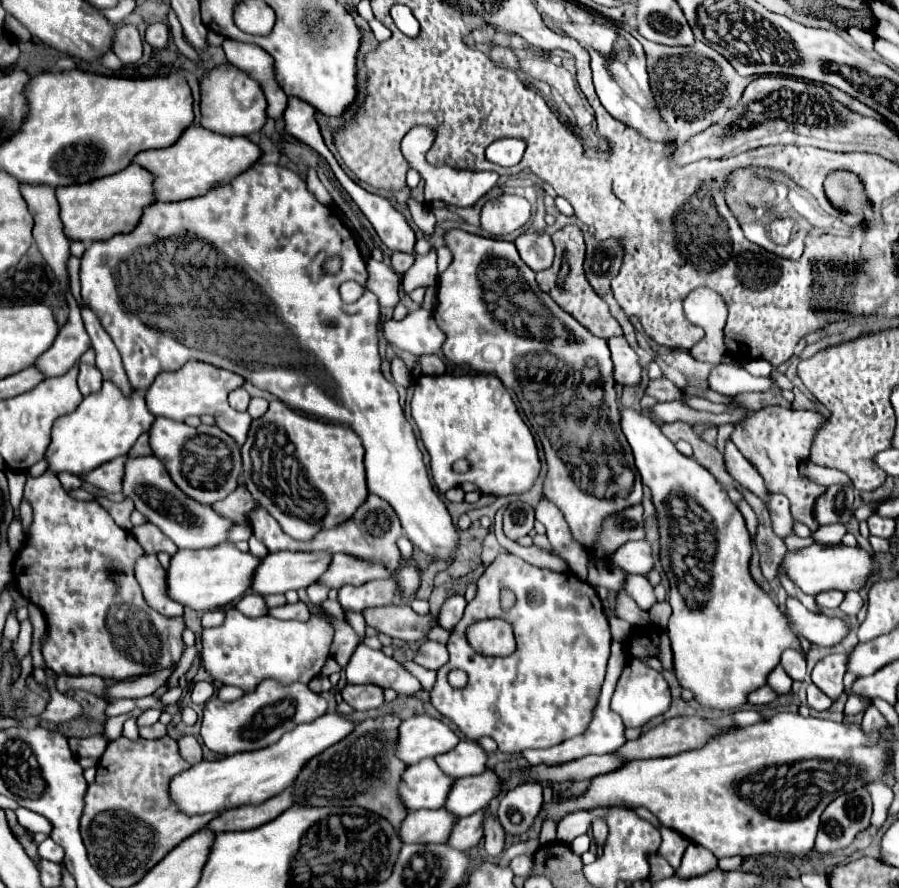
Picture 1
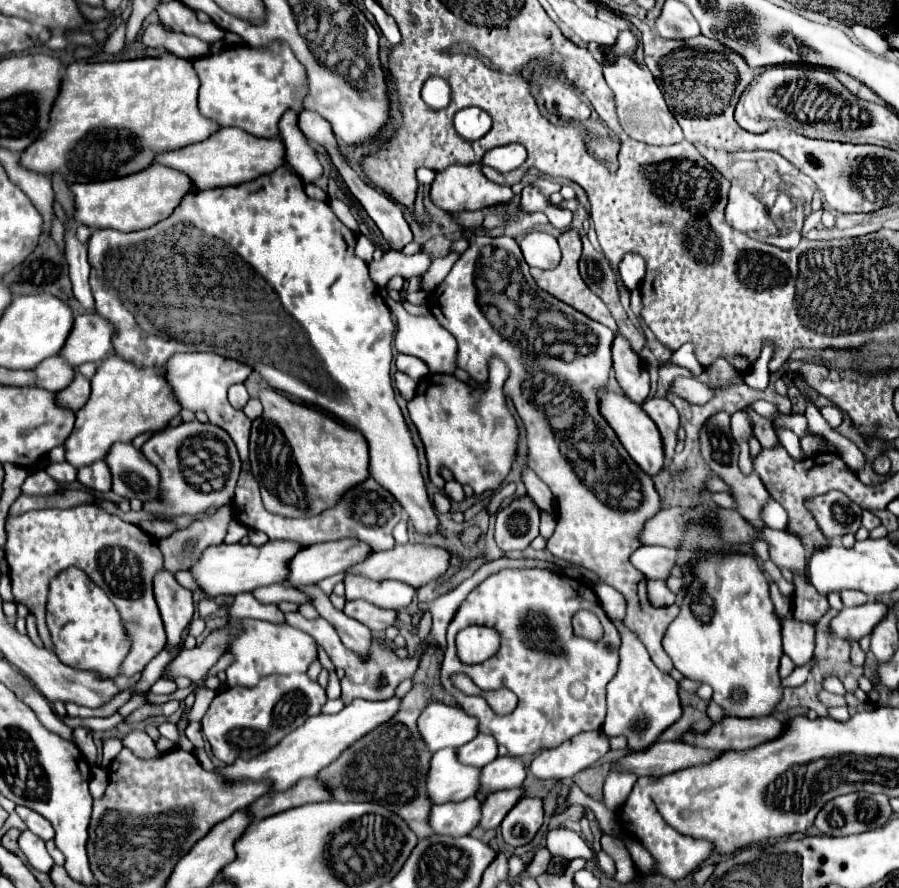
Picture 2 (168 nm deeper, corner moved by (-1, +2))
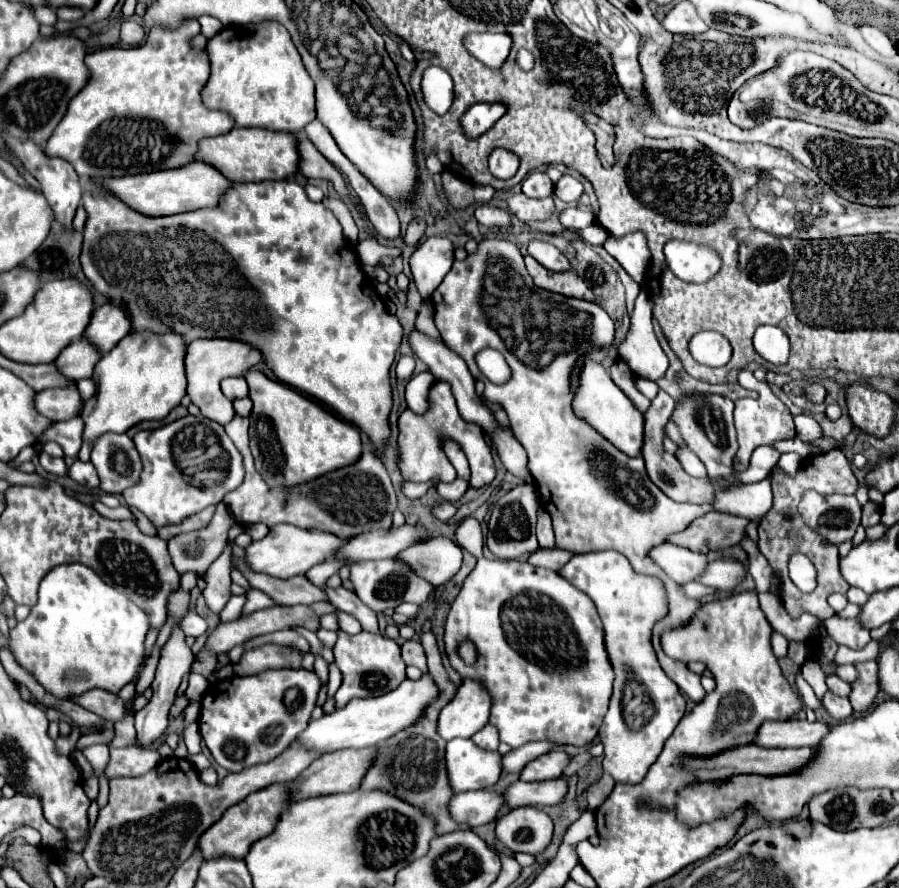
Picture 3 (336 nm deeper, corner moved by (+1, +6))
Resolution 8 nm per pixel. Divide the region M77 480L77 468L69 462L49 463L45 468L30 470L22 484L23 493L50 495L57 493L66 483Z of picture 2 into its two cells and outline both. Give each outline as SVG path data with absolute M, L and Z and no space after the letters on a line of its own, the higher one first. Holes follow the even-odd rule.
M48 462L48 466L45 466L44 469L53 480L63 487L66 483L75 482L75 480L77 480L77 468L74 468L69 462Z
M44 468L30 470L22 484L23 493L29 495L50 495L57 493L63 486L52 479Z

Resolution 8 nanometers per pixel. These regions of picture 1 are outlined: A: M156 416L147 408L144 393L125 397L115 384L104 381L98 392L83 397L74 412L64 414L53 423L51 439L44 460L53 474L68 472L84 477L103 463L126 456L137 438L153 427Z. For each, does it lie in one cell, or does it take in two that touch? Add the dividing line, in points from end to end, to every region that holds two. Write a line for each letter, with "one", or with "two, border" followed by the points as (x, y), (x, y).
A: one

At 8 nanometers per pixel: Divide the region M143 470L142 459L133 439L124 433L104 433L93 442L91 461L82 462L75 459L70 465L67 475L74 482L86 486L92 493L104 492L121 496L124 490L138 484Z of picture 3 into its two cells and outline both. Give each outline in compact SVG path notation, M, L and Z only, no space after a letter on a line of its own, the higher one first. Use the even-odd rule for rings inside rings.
M104 433L95 440L91 463L100 477L99 492L119 496L138 484L143 470L138 449L126 433Z
M75 459L74 463L70 465L67 475L74 482L86 486L92 493L99 492L100 477L98 477L98 471L96 471L91 461L82 462Z

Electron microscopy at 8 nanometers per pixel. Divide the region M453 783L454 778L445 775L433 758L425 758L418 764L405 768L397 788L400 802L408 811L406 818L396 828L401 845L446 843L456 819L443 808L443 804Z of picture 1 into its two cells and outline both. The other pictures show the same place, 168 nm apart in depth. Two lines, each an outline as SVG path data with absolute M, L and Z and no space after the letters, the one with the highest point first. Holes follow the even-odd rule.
M425 758L406 767L397 788L402 806L408 812L443 807L454 783L454 778L438 768L435 759Z
M441 807L435 810L421 809L408 812L396 828L401 845L446 843L456 819Z

